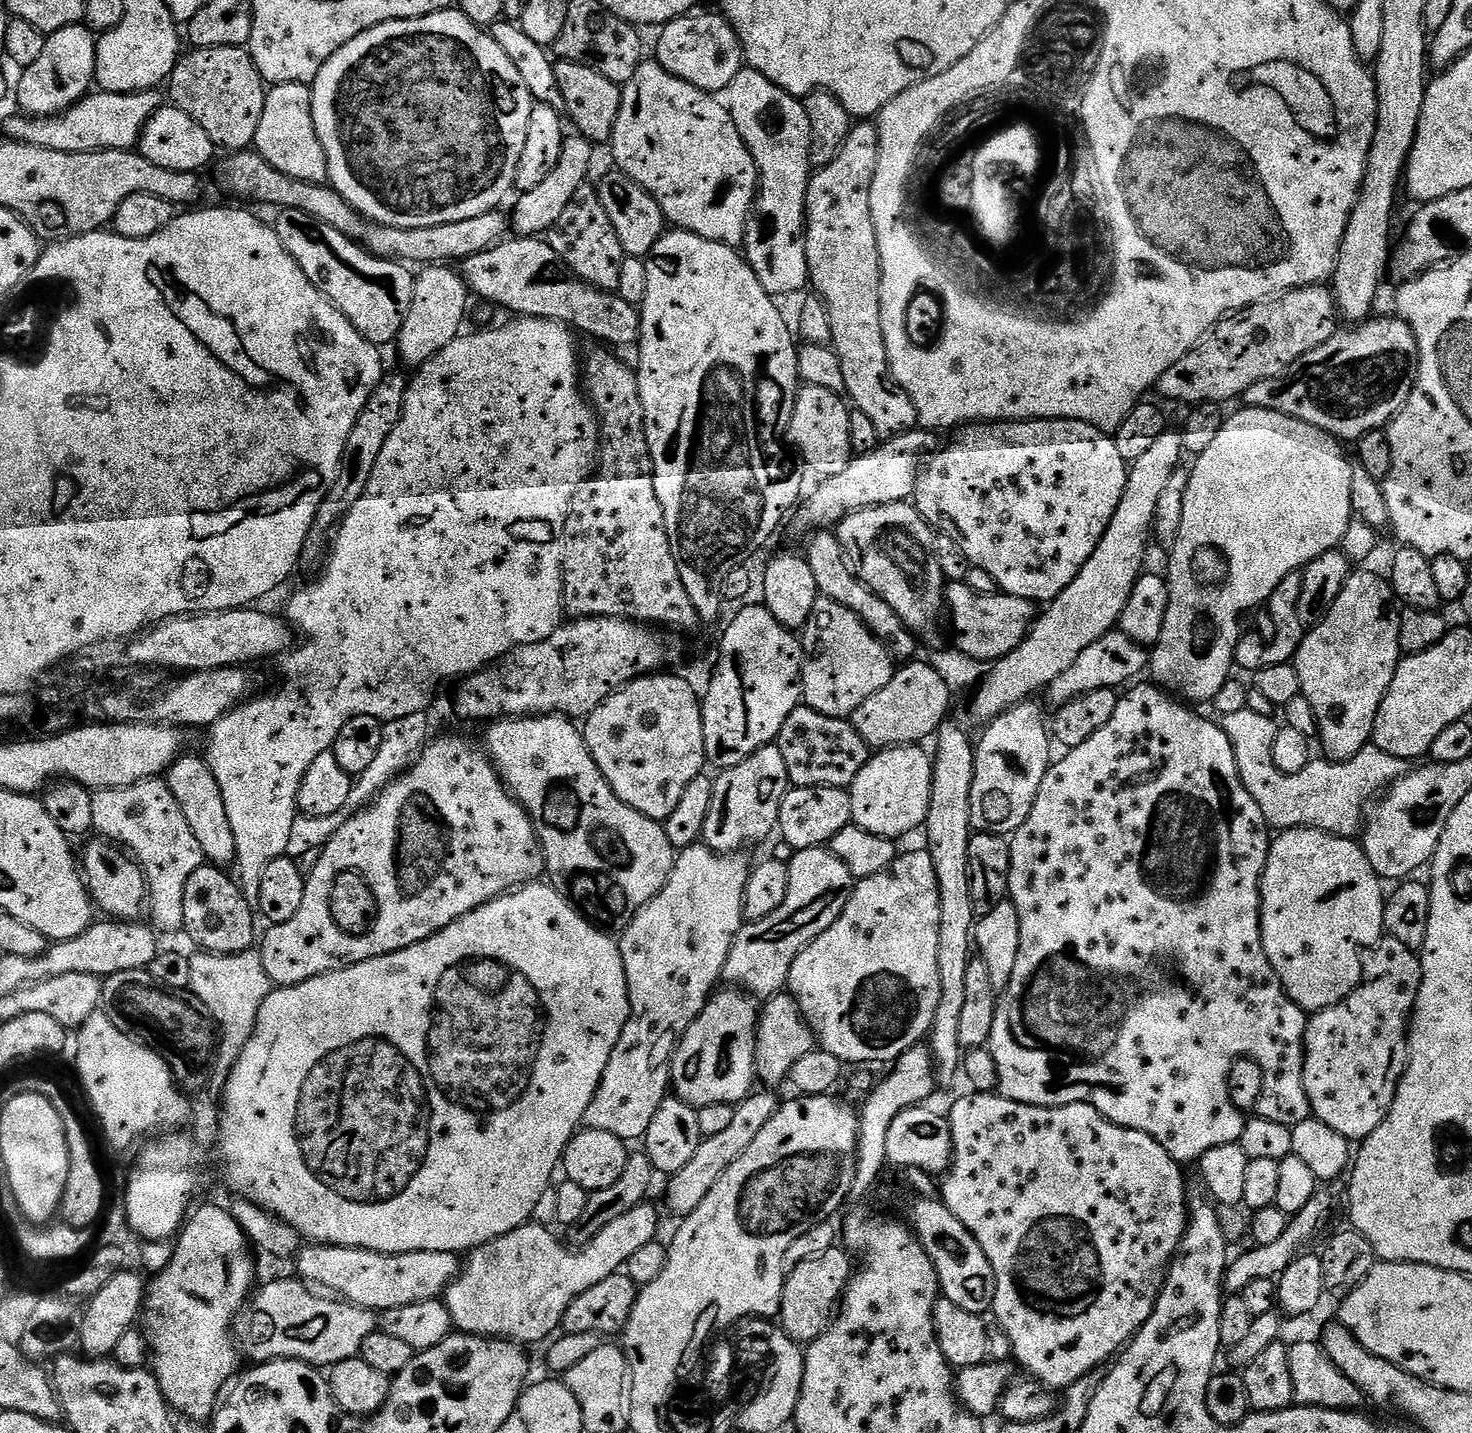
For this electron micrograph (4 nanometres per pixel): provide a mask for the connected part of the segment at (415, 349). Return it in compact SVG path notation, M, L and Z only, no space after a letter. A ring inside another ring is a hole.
M428 266L414 280L414 298L410 302L410 314L402 322L402 330L396 335L394 348L400 351L400 360L411 370L419 370L430 358L434 358L450 342L461 335L464 315L468 312L470 293L463 276L452 266Z

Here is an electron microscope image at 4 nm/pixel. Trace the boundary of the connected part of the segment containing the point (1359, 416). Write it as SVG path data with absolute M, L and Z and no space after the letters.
M1369 318L1355 330L1348 330L1352 332L1337 331L1322 346L1310 350L1301 360L1297 360L1284 375L1254 382L1254 386L1244 392L1243 403L1250 408L1274 410L1278 414L1298 418L1310 426L1330 433L1341 442L1359 442L1366 433L1391 424L1392 419L1404 409L1405 402L1412 396L1412 390L1416 386L1416 367L1420 361L1420 351L1416 335L1405 320L1376 319Z

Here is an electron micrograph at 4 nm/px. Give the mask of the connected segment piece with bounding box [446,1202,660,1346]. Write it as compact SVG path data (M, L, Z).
M645 1202L622 1214L622 1218L614 1218L610 1226L606 1226L589 1244L583 1245L579 1250L573 1250L567 1243L564 1245L552 1233L551 1227L535 1222L523 1224L518 1230L502 1238L483 1244L481 1248L472 1249L467 1253L456 1279L448 1285L446 1293L446 1303L455 1331L466 1336L507 1340L521 1346L536 1344L544 1339L547 1341L553 1335L551 1332L563 1325L570 1302L574 1302L578 1294L590 1290L590 1286L598 1286L598 1282L617 1275L637 1250L642 1250L642 1246L657 1239L656 1231L659 1228L659 1210L651 1202Z

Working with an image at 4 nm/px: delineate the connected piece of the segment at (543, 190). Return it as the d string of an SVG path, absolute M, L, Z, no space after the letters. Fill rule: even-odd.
M572 134L565 139L562 146L562 158L558 158L558 166L550 170L546 182L542 182L542 186L534 186L534 190L519 193L520 201L517 202L516 209L510 212L510 224L516 236L539 237L552 229L554 222L558 222L559 216L562 215L562 210L566 210L570 198L574 198L576 191L589 179L592 151L594 151L592 141L584 136Z

